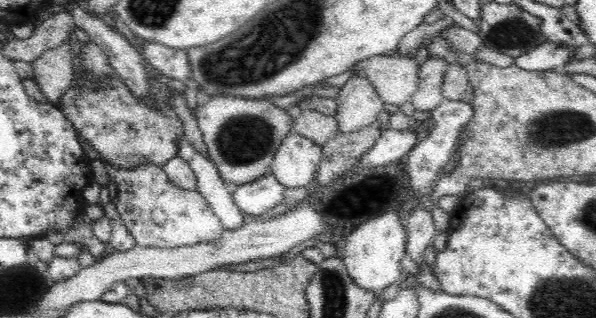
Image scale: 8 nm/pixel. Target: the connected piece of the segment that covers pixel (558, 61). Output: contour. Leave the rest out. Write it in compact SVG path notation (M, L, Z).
M545 41L538 47L515 57L513 64L526 71L557 71L570 62L572 52L577 49L568 48L568 46L556 46L552 42Z

